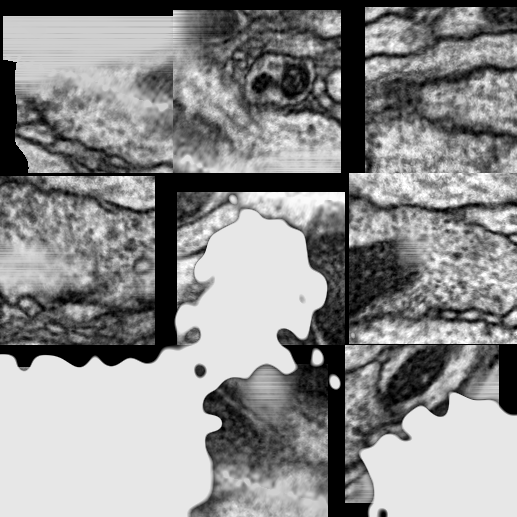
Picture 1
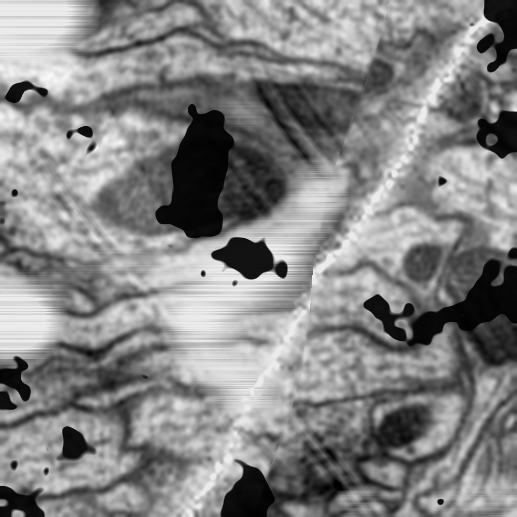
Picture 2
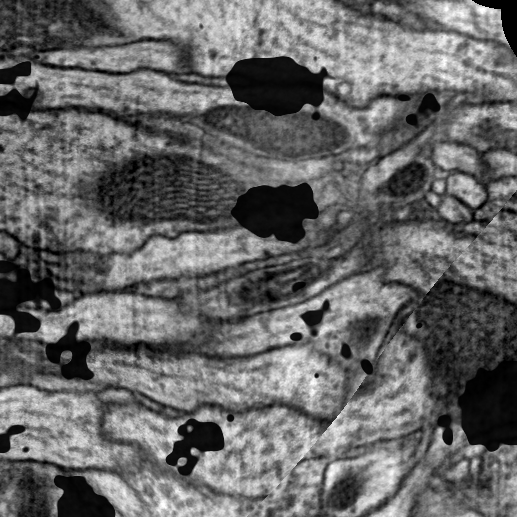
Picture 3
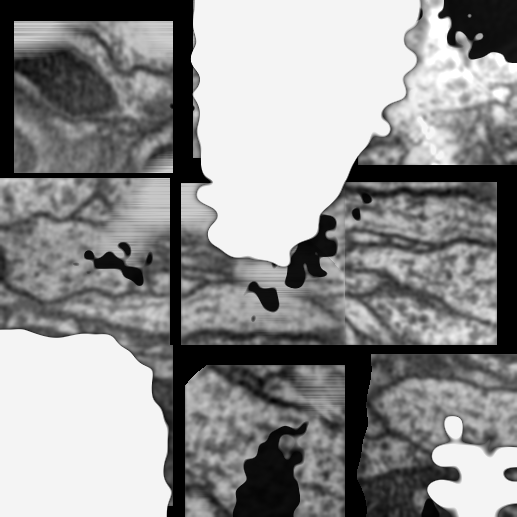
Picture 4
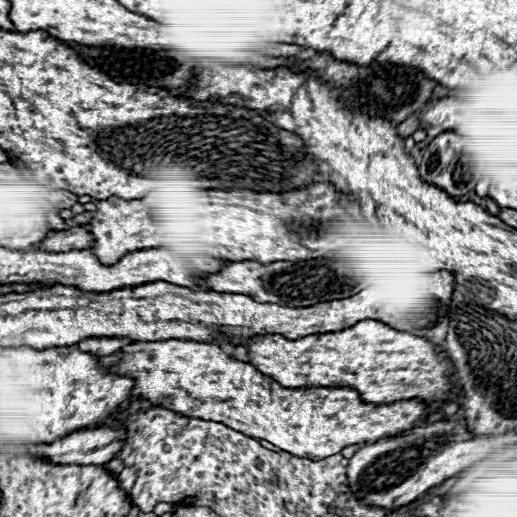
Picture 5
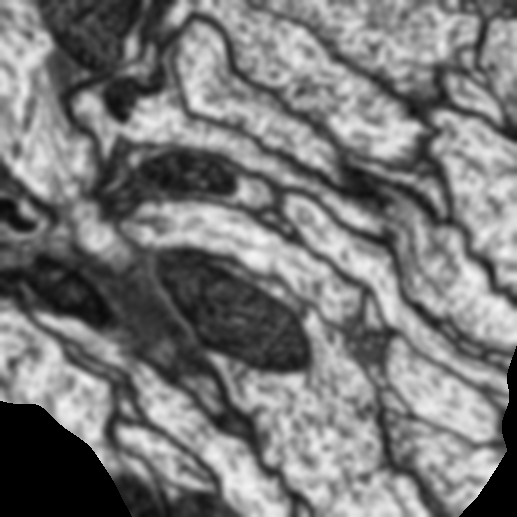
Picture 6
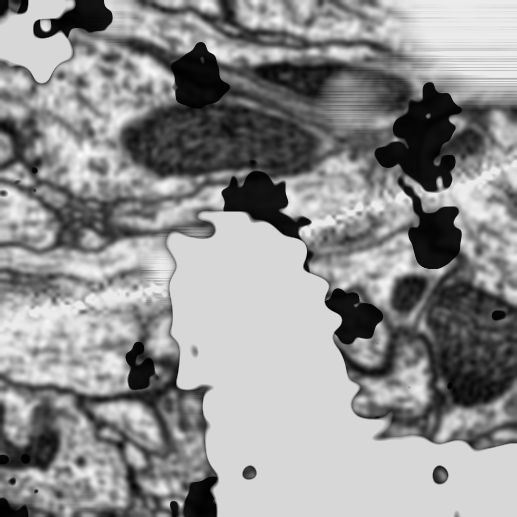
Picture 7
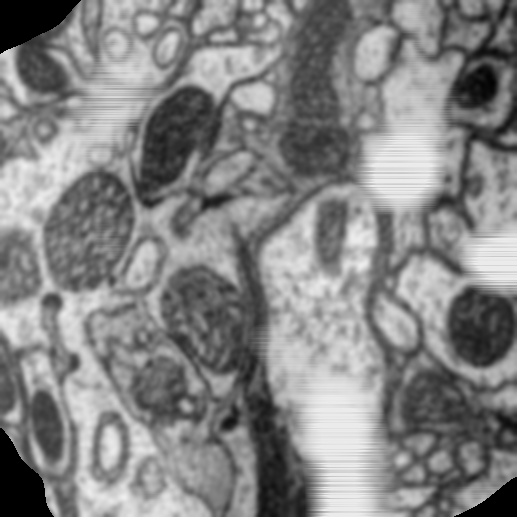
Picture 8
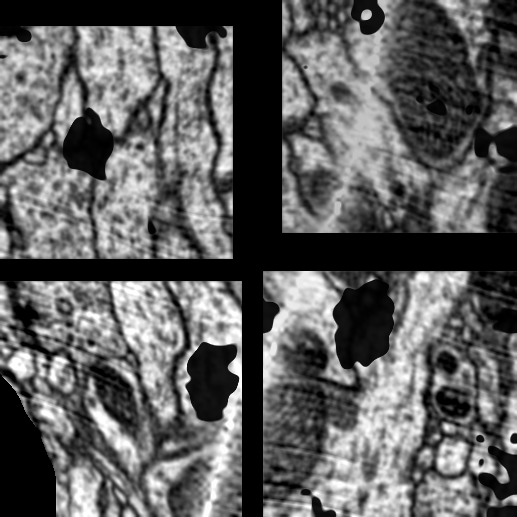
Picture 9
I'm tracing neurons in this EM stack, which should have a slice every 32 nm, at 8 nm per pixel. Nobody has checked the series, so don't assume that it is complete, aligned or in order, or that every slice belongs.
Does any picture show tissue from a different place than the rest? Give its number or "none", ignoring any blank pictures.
8

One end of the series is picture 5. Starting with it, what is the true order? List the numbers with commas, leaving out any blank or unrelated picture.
5, 9, 1, 6, 2, 7, 3, 4

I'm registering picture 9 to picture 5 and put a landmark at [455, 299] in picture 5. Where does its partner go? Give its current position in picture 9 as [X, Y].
[327, 383]

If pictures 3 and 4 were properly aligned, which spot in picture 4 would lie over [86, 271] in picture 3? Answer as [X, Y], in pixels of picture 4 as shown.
[211, 262]

